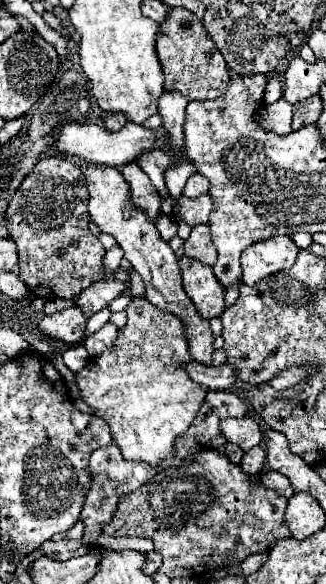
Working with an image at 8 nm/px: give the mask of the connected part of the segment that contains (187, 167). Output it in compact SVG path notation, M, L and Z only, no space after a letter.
M183 160L183 162L173 164L173 166L165 172L165 182L167 182L169 194L171 194L173 198L179 198L183 186L185 186L185 182L187 182L187 178L189 178L191 174L195 174L195 172L197 172L197 168L195 168L195 164L191 164L189 160Z

